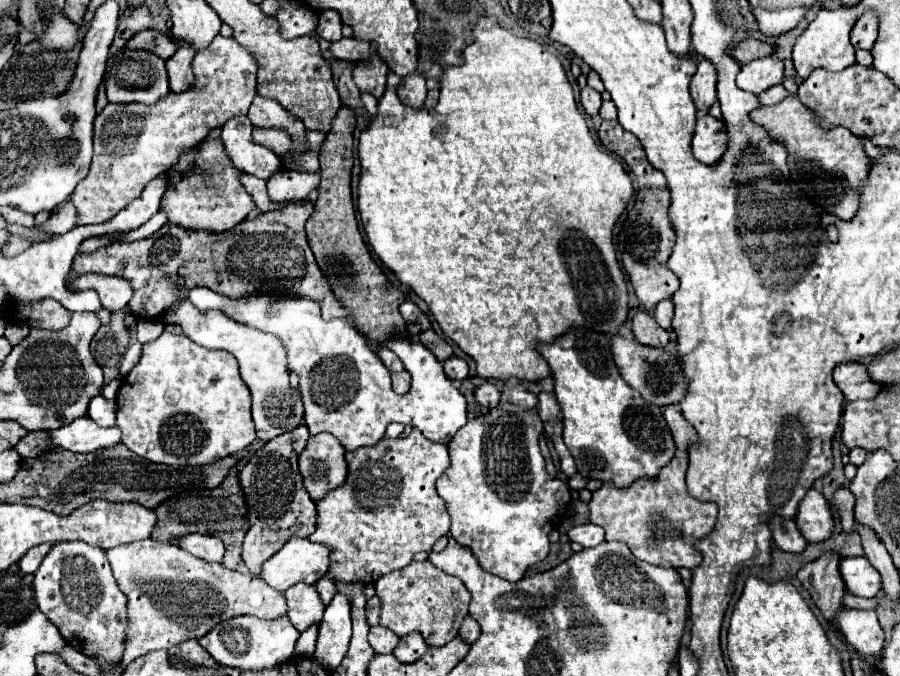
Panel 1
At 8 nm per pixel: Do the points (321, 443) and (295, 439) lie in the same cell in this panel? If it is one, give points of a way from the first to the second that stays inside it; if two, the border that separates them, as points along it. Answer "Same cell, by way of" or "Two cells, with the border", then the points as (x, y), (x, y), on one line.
Two cells, with the border (311, 435), (306, 448), (299, 455), (298, 464), (304, 488), (308, 491), (310, 498), (316, 503)

